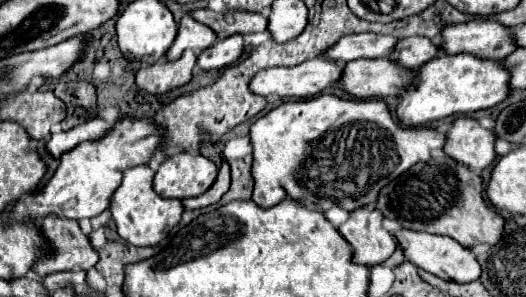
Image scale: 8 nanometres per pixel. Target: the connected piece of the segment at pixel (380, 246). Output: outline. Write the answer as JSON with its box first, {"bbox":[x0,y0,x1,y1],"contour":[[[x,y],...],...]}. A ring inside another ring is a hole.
{"bbox":[338,206,396,266],"contour":[[[364,206],[356,208],[350,218],[338,226],[340,234],[354,250],[354,262],[374,266],[384,262],[396,250],[396,240],[382,226],[380,212]]]}

